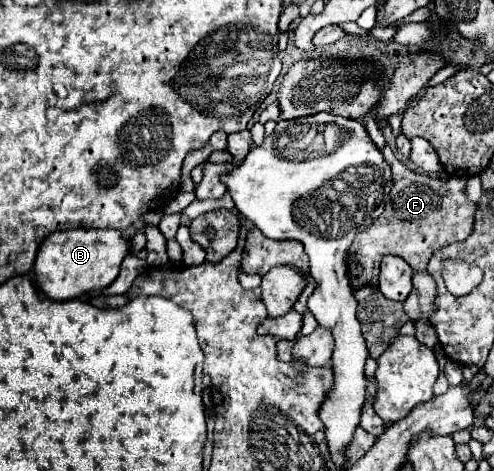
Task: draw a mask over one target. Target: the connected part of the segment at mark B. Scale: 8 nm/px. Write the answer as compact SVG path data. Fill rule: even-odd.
M68 229L52 233L44 239L40 253L36 253L34 275L38 287L56 301L74 299L80 293L108 287L120 273L120 263L130 253L130 241L112 229Z

